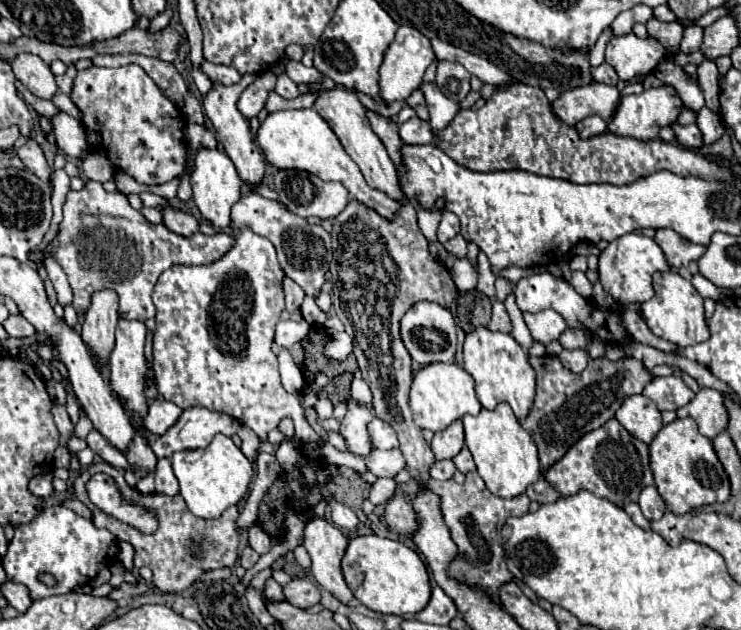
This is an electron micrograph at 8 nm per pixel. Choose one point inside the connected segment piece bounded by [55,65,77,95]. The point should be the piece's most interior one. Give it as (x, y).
(64, 82)

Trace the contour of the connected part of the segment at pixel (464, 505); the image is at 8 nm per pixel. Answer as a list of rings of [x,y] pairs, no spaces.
[[[477,471],[467,473],[467,479],[463,485],[457,485],[453,479],[449,481],[429,479],[429,487],[441,497],[441,511],[443,511],[445,523],[451,531],[453,541],[459,547],[459,557],[449,565],[449,573],[469,585],[481,585],[493,601],[499,601],[499,595],[497,595],[499,587],[513,579],[513,575],[505,565],[501,527],[505,525],[507,517],[511,515],[519,517],[529,511],[529,497],[525,493],[513,499],[497,497],[485,487],[485,481],[479,477]]]

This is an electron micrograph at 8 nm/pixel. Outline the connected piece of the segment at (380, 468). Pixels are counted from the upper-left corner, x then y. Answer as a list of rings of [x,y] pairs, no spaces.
[[[373,449],[365,457],[365,465],[375,477],[395,477],[405,467],[405,459],[399,449],[389,449],[389,451]]]

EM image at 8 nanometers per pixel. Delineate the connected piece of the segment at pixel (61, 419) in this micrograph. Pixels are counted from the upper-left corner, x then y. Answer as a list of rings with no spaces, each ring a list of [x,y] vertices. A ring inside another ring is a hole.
[[[53,405],[53,417],[55,417],[55,423],[57,423],[57,427],[59,427],[59,431],[67,431],[67,435],[61,435],[61,443],[63,445],[67,445],[67,441],[73,437],[73,421],[71,421],[71,417],[69,417],[69,413],[65,411],[65,407],[63,405]]]

